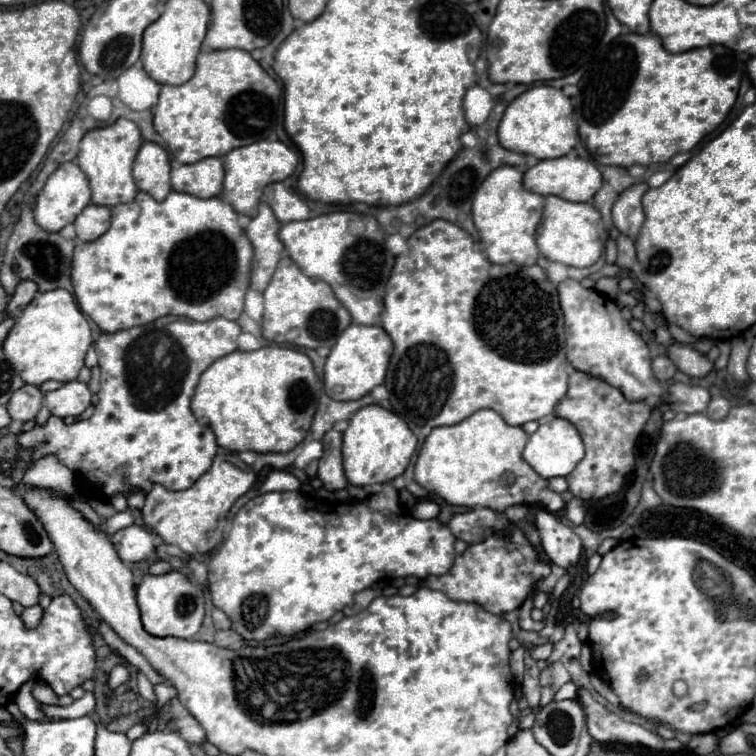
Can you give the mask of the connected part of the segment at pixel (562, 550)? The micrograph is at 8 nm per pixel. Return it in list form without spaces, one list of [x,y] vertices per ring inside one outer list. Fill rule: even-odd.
[[[539,510],[533,514],[533,524],[541,536],[541,550],[549,558],[549,562],[569,568],[577,564],[581,556],[581,540],[579,536],[563,522],[559,522],[551,512]]]

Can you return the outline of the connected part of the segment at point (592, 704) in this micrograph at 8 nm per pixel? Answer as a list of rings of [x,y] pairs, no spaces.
[[[587,688],[577,690],[577,700],[585,710],[587,732],[595,742],[617,742],[617,744],[641,744],[653,750],[677,750],[677,740],[663,740],[655,732],[645,730],[639,724],[625,722],[617,714],[601,706]]]

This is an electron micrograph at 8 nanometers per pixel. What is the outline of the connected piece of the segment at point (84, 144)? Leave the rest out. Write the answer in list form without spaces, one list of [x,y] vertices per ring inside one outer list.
[[[117,118],[117,122],[101,128],[91,128],[81,138],[77,164],[87,174],[91,184],[91,202],[101,206],[115,206],[119,202],[131,202],[137,194],[137,186],[133,180],[133,162],[143,144],[141,130],[135,122],[127,118]]]

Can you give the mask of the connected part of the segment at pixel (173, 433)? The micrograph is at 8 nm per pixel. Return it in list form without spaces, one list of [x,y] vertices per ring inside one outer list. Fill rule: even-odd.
[[[159,318],[145,326],[117,330],[113,334],[101,334],[95,342],[95,350],[99,356],[101,368],[101,390],[95,412],[87,420],[79,420],[73,424],[63,424],[61,418],[51,416],[47,426],[35,426],[29,432],[19,436],[19,446],[33,448],[35,460],[53,454],[71,470],[79,470],[85,480],[91,484],[91,492],[109,498],[115,492],[129,494],[133,490],[141,490],[147,494],[153,484],[167,486],[169,490],[185,490],[191,486],[207,466],[211,466],[211,458],[217,452],[215,434],[207,426],[199,426],[195,416],[191,414],[189,402],[195,392],[199,376],[219,358],[237,350],[237,336],[241,328],[237,322],[227,318],[213,318],[209,322],[193,322],[193,320],[169,320]]]

